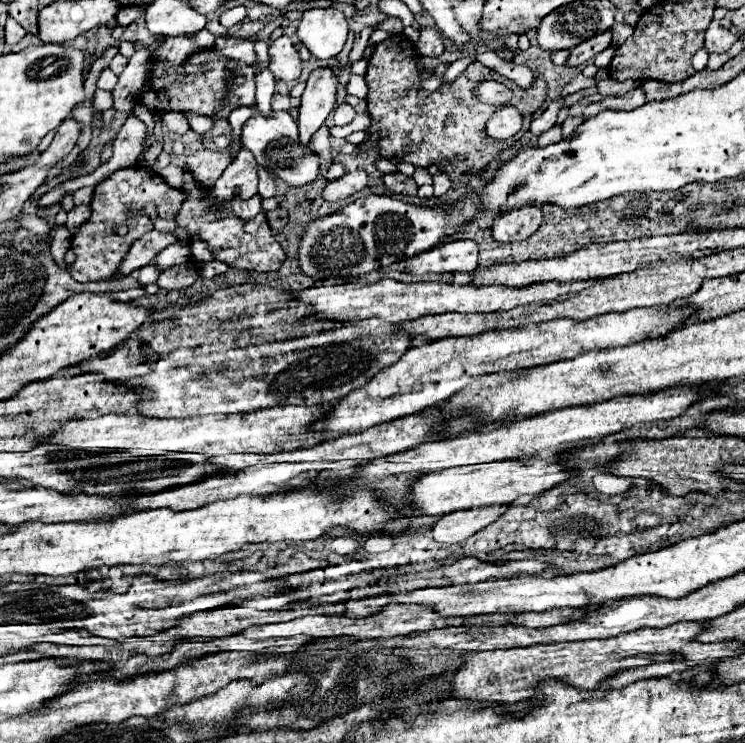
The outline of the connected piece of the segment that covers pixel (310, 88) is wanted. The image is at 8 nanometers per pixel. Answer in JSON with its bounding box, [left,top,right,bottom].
[299,67,339,143]

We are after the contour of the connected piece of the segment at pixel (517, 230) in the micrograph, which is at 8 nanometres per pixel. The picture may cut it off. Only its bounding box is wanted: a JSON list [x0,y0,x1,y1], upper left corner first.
[491,207,543,243]

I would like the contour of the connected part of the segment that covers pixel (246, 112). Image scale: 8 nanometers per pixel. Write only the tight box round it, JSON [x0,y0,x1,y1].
[228,106,256,139]

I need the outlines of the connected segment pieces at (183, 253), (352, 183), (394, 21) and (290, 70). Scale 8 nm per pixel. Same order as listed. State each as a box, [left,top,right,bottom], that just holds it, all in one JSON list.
[[153,243,191,269],[323,171,369,201],[377,17,403,35],[267,35,303,81]]

